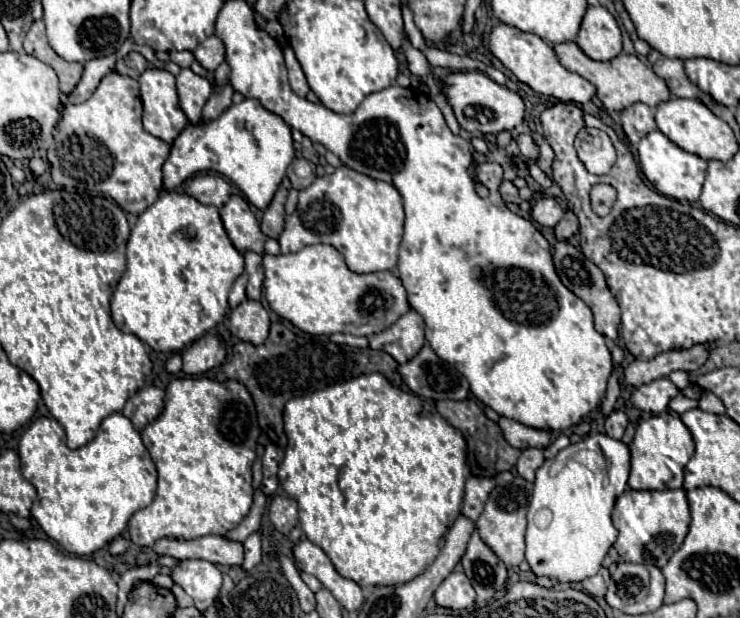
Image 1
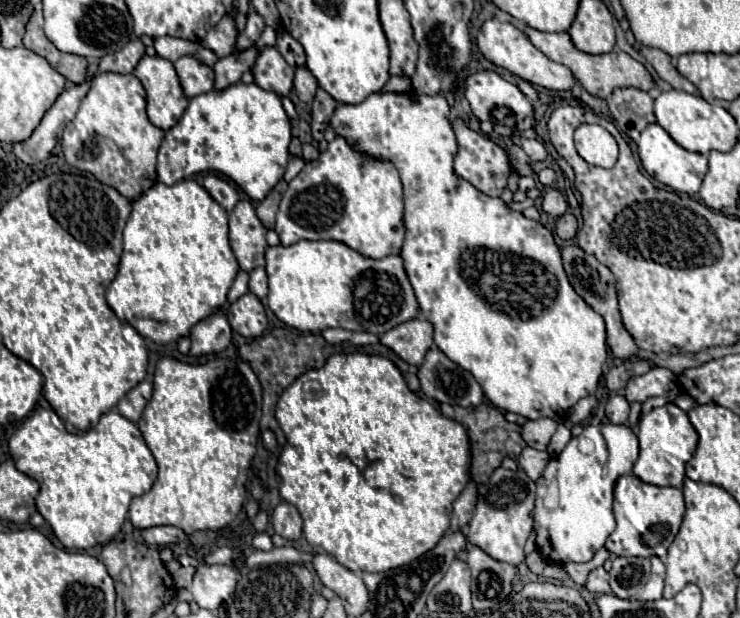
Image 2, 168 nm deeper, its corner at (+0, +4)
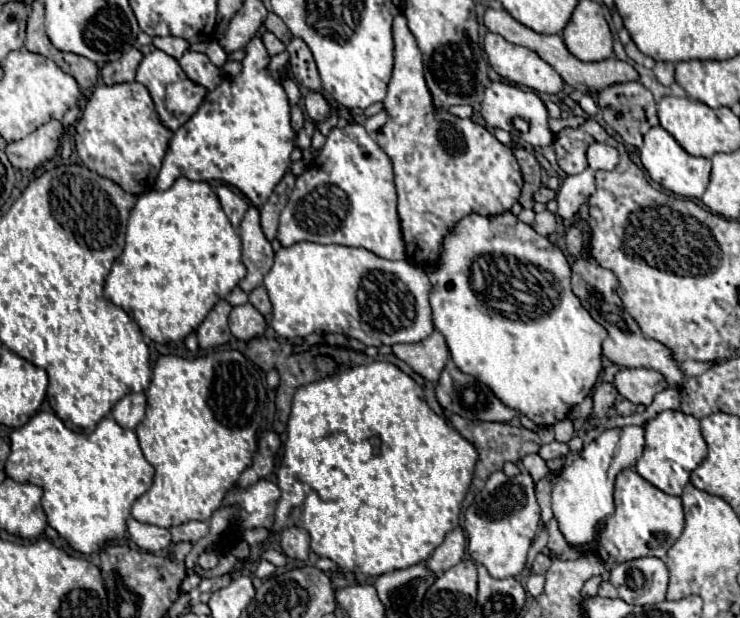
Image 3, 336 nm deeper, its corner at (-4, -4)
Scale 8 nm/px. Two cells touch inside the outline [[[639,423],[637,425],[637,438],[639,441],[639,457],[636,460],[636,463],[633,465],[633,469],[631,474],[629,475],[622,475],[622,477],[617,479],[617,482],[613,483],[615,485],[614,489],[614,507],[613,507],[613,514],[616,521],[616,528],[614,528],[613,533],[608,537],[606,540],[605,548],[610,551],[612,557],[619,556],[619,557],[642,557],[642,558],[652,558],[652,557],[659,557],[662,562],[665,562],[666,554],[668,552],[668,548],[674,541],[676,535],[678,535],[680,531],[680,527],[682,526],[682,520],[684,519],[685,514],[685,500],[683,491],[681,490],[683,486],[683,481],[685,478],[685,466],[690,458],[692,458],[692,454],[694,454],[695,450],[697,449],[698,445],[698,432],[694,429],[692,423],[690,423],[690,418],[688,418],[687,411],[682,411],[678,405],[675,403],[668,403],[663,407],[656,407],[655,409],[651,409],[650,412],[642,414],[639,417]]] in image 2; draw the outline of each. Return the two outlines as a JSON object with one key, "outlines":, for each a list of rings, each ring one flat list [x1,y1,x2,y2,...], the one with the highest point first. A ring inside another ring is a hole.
{"outlines":[[[675,403,656,407,639,417,637,438,639,457,633,465,631,474,644,483,657,487,682,488,685,478,685,466,698,445,698,432,694,429,687,411,682,411]],[[633,474,622,475,613,483,613,514,616,528,606,540,605,548,612,557,659,557,665,562,668,548,682,526,685,514,685,500,681,488,657,487,644,483]]]}

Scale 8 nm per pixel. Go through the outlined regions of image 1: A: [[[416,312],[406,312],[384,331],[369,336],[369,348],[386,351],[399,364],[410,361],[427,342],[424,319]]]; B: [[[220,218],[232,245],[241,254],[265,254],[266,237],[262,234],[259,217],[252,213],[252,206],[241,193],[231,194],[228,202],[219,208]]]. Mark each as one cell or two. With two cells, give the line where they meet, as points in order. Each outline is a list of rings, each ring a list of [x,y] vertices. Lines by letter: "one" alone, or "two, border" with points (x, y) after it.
A: one
B: one

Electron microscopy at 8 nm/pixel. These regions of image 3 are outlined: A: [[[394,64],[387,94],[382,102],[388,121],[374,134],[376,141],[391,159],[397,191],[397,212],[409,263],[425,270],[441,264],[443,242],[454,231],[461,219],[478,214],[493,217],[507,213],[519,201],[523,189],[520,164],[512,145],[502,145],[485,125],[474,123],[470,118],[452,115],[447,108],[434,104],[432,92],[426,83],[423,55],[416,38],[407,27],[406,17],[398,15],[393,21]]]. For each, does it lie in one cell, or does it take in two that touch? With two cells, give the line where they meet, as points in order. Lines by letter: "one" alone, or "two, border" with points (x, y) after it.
A: one

